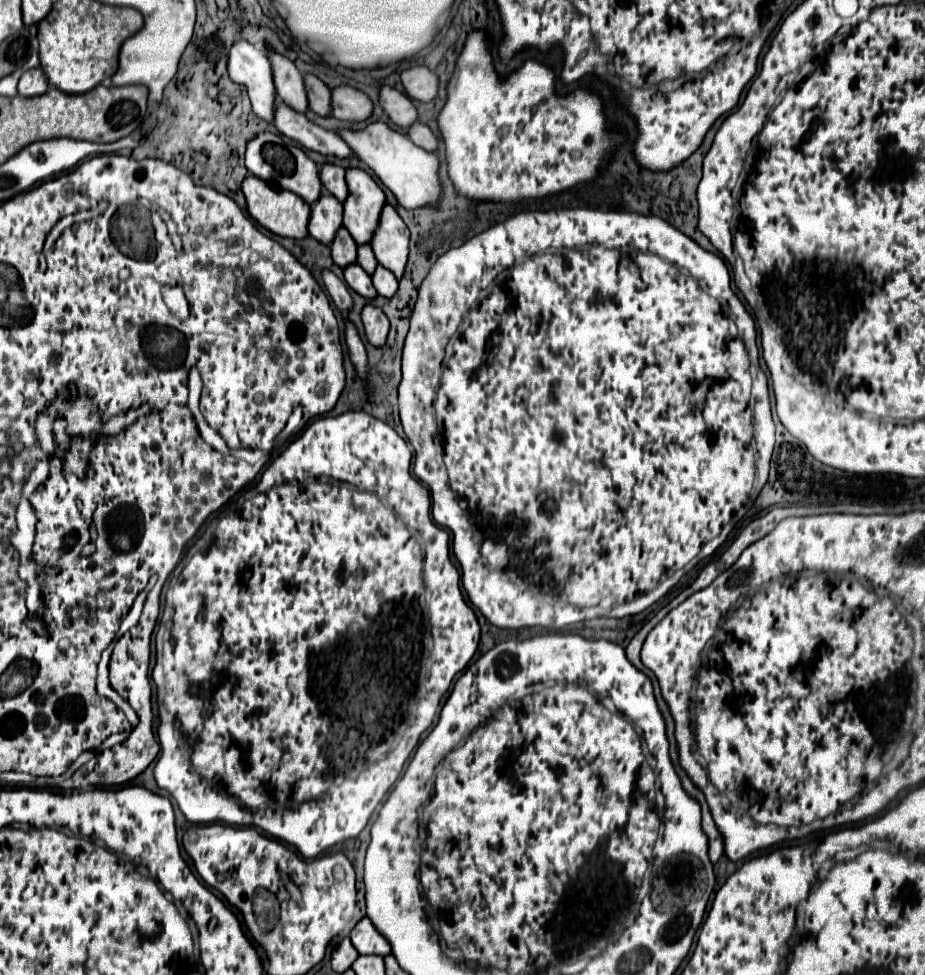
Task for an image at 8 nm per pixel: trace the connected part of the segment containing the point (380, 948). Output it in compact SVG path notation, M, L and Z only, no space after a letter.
M362 918L350 932L350 940L358 954L378 954L386 956L390 954L390 944L384 940L380 932L376 932L374 924L368 918Z

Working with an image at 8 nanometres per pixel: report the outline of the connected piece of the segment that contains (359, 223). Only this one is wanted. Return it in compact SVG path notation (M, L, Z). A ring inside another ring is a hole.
M348 168L346 184L348 198L344 202L344 228L352 234L356 244L366 244L378 224L386 196L362 168Z

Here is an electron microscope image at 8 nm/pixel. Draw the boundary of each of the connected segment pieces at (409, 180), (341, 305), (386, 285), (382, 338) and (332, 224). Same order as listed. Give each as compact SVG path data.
M370 122L364 130L336 130L350 150L370 166L370 170L392 190L398 204L404 208L420 208L424 204L436 204L440 198L440 184L438 184L438 158L432 152L426 152L424 148L412 144L412 140L392 130L386 122Z
M322 270L322 278L324 278L324 286L326 286L328 294L332 296L334 304L338 306L338 310L348 312L352 308L352 298L350 298L350 292L348 292L346 284L330 270Z
M378 264L378 268L376 268L376 272L372 274L372 282L374 282L376 292L378 292L380 296L384 296L384 298L392 298L392 296L396 294L396 290L398 290L398 280L396 280L396 276L394 276L388 268L382 268L380 264Z
M366 304L362 310L362 322L364 322L368 342L374 346L384 346L388 336L388 326L390 326L384 310L378 306Z
M322 192L322 200L310 208L308 232L322 244L330 244L334 240L336 230L342 226L342 202L334 200L328 192Z

